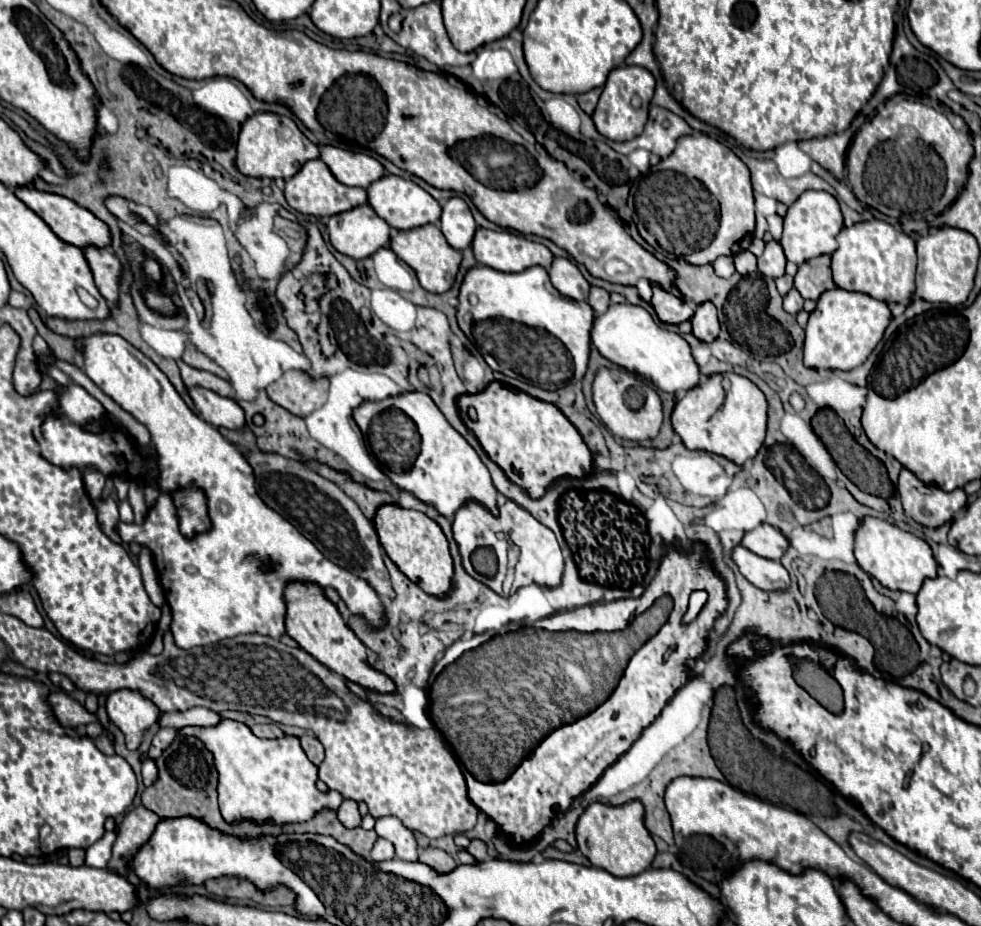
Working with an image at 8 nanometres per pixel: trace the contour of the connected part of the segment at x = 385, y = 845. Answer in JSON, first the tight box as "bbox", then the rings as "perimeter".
{"bbox":[370,839,394,863],"perimeter":[[[378,839],[376,845],[374,845],[374,849],[372,849],[372,853],[370,853],[370,857],[376,863],[392,859],[394,857],[394,845],[390,841],[386,841],[386,839]]]}

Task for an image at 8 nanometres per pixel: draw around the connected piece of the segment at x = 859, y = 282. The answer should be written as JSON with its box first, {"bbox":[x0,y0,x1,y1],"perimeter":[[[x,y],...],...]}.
{"bbox":[832,219,916,303],"perimeter":[[[872,219],[844,227],[838,237],[838,249],[832,253],[834,283],[846,291],[860,291],[884,303],[908,303],[916,285],[916,243],[892,225]]]}

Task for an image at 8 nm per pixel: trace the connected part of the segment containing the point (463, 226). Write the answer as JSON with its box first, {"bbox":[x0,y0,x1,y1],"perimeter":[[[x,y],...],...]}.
{"bbox":[440,197,478,251],"perimeter":[[[452,197],[442,207],[440,229],[442,229],[444,237],[446,237],[446,241],[454,249],[462,251],[462,249],[472,245],[472,239],[474,239],[474,233],[476,233],[478,225],[476,225],[466,201],[462,201],[460,197]]]}

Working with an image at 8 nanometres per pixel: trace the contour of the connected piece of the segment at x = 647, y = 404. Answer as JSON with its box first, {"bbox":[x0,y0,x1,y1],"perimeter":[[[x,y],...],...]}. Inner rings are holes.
{"bbox":[592,367,662,441],"perimeter":[[[602,367],[592,385],[594,405],[600,421],[612,431],[612,435],[626,441],[654,439],[662,425],[662,401],[658,393],[636,373],[626,369]]]}

